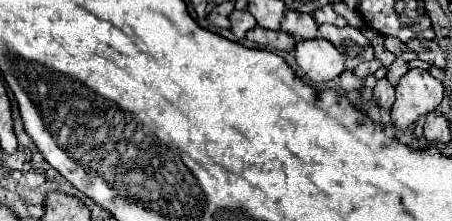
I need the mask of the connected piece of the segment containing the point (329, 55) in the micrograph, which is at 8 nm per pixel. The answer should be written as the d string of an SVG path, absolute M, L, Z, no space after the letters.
M324 38L296 42L296 64L310 82L328 82L344 72L342 54Z

